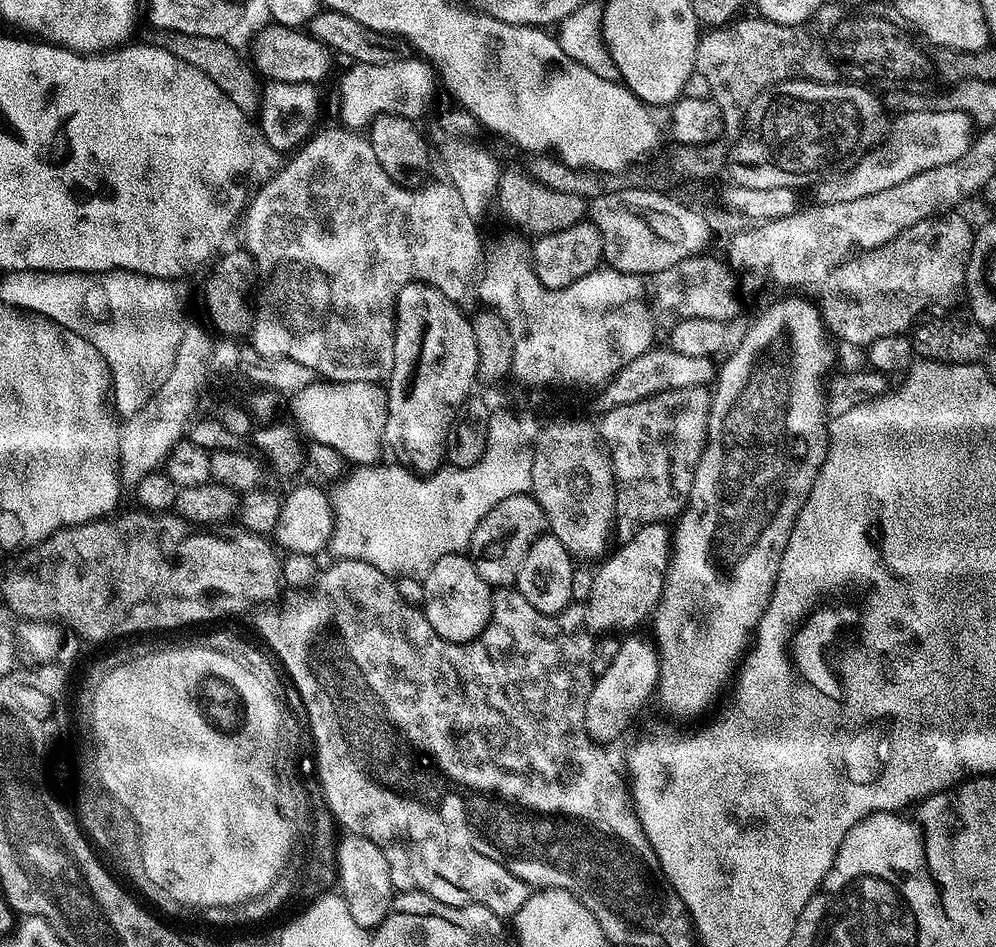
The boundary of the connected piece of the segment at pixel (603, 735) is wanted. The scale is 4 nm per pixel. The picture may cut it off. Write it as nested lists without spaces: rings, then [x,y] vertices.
[[[632,634],[627,638],[621,639],[618,658],[614,658],[613,664],[606,669],[606,674],[595,677],[592,681],[592,689],[586,702],[586,730],[590,738],[598,744],[605,746],[611,745],[611,740],[616,740],[632,724],[632,719],[644,708],[644,703],[648,699],[653,699],[654,691],[660,681],[660,654],[651,639],[643,640],[642,637]]]

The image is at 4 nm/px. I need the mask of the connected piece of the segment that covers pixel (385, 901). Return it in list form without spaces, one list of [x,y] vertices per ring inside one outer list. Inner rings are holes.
[[[345,835],[336,850],[336,871],[338,888],[350,910],[350,918],[365,930],[377,928],[386,918],[394,895],[390,870],[382,850],[364,836]]]

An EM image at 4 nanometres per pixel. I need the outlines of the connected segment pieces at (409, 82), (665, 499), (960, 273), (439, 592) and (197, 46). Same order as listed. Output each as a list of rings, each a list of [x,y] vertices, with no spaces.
[[[397,58],[386,62],[382,66],[370,66],[369,64],[353,63],[352,68],[344,72],[340,80],[340,120],[339,123],[349,130],[364,130],[379,116],[404,116],[410,121],[415,121],[428,108],[436,88],[438,92],[438,77],[431,64],[423,58],[411,58],[404,60]]]
[[[708,390],[663,392],[642,398],[642,402],[630,402],[630,406],[618,406],[599,417],[600,436],[608,448],[612,473],[616,479],[614,532],[621,541],[630,539],[647,524],[675,521],[688,505],[696,467],[708,441],[708,415],[712,409],[712,398],[713,393]]]
[[[944,214],[939,218],[929,218],[918,222],[914,226],[910,226],[906,230],[902,230],[902,234],[898,234],[890,242],[886,242],[877,248],[869,248],[861,251],[859,254],[853,254],[847,260],[843,260],[834,271],[827,276],[826,279],[818,286],[820,292],[820,300],[818,299],[818,307],[820,310],[820,317],[824,319],[824,326],[828,329],[829,333],[837,341],[845,340],[848,344],[861,344],[867,346],[873,344],[878,338],[886,338],[887,336],[898,336],[907,333],[908,327],[923,314],[927,308],[948,308],[944,310],[952,310],[956,304],[956,299],[961,299],[962,293],[965,291],[964,279],[966,278],[966,266],[968,259],[972,253],[972,238],[974,235],[974,228],[971,228],[966,221],[960,216],[948,216],[952,214]]]
[[[457,554],[438,558],[438,562],[434,562],[428,575],[423,577],[423,581],[422,611],[439,636],[455,644],[464,644],[482,634],[492,613],[494,589],[491,584],[486,583],[482,574],[478,574],[467,555]]]
[[[149,27],[147,31],[148,33],[142,36],[143,43],[158,46],[162,50],[166,50],[166,54],[174,54],[174,58],[202,70],[202,74],[206,74],[206,78],[210,78],[210,82],[214,82],[214,86],[218,86],[218,90],[222,90],[222,94],[226,94],[226,98],[230,98],[230,102],[234,102],[234,106],[238,106],[240,112],[251,114],[251,112],[255,113],[259,109],[262,91],[261,81],[258,79],[257,73],[250,67],[249,61],[247,59],[244,61],[227,44],[229,42],[227,39],[219,36],[178,34],[170,30],[153,27]]]

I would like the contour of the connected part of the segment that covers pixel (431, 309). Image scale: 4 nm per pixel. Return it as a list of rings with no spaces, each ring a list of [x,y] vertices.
[[[407,284],[398,294],[396,299],[396,337],[394,338],[394,370],[390,370],[386,381],[386,391],[388,393],[388,432],[396,439],[396,448],[400,451],[398,457],[401,465],[407,466],[417,474],[431,474],[445,463],[444,451],[448,435],[452,429],[452,423],[460,412],[461,406],[473,395],[472,387],[478,384],[476,375],[476,343],[474,342],[474,330],[472,329],[471,319],[466,315],[465,309],[455,304],[450,298],[429,284]]]

